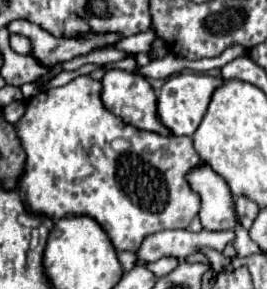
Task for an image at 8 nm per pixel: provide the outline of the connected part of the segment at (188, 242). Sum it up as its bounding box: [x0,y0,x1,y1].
[137,229,235,263]

